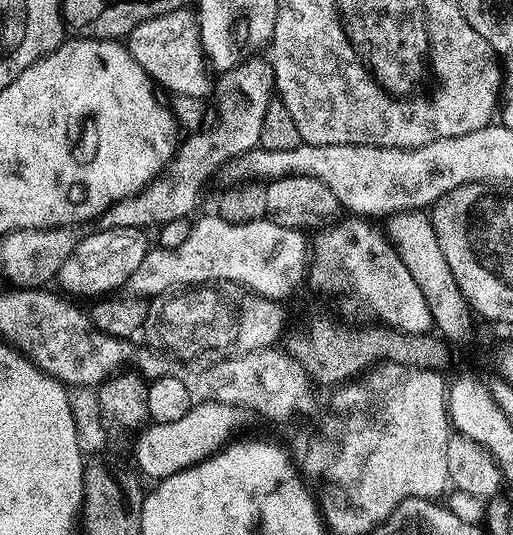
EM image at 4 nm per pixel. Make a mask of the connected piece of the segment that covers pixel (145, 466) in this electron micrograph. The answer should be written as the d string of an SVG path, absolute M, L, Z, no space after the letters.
M200 400L192 405L186 416L182 416L182 420L170 420L170 424L152 422L139 431L140 443L136 446L136 454L140 457L139 473L151 480L169 478L198 464L203 458L209 458L220 447L228 445L235 435L232 433L240 422L240 414L239 409L230 408L226 403Z

